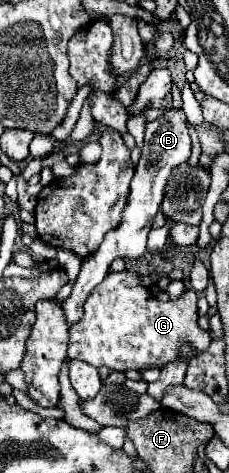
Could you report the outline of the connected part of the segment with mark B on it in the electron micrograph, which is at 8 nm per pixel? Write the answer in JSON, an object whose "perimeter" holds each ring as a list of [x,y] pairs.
{"perimeter":[[[168,108],[162,114],[162,118],[156,118],[154,122],[146,124],[146,138],[144,138],[142,156],[138,160],[138,166],[136,166],[136,172],[134,172],[134,178],[130,184],[130,194],[128,194],[128,202],[126,202],[124,210],[122,210],[120,224],[104,236],[100,248],[94,254],[90,254],[88,258],[82,260],[82,268],[80,268],[80,274],[74,282],[72,294],[64,300],[64,312],[66,312],[68,324],[74,324],[76,320],[80,320],[82,304],[86,302],[90,292],[104,280],[106,270],[110,268],[112,260],[116,260],[116,258],[138,260],[148,252],[146,250],[146,238],[148,238],[148,232],[152,228],[152,220],[154,220],[154,216],[162,204],[162,198],[166,196],[166,186],[172,178],[174,168],[188,162],[190,150],[192,150],[192,138],[190,138],[190,130],[188,130],[188,118],[186,118],[182,108]]]}

